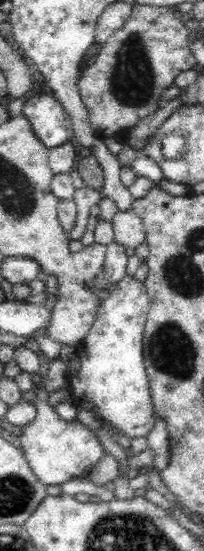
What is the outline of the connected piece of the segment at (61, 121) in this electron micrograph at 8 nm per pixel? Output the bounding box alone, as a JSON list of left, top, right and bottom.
[22,92,74,150]

